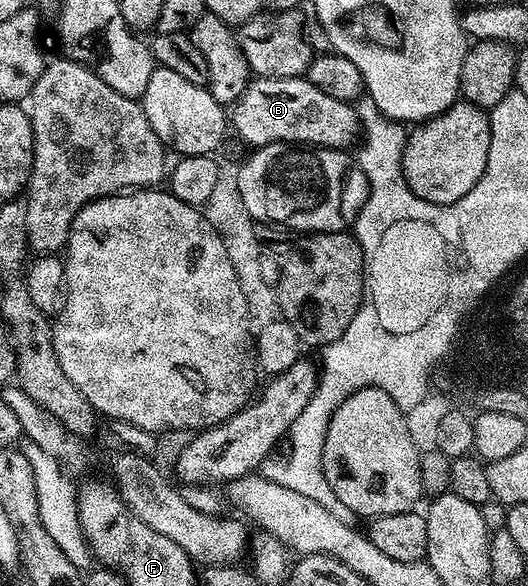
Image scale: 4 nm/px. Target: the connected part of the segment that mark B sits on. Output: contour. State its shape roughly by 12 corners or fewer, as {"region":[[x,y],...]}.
{"region":[[254,77],[231,107],[249,148],[358,141],[350,103],[308,77]]}

